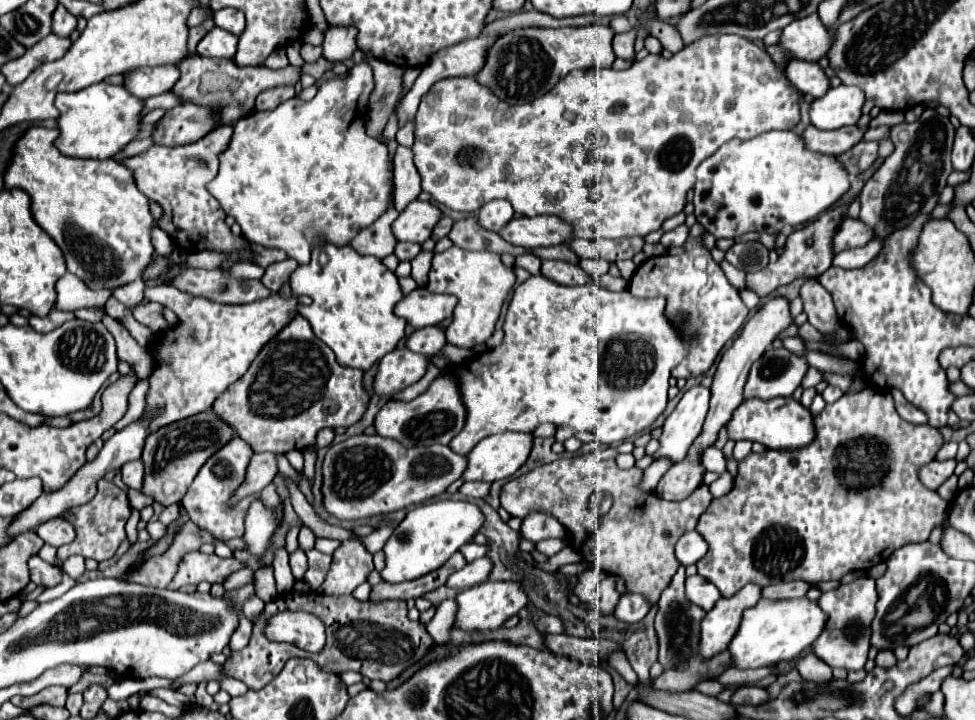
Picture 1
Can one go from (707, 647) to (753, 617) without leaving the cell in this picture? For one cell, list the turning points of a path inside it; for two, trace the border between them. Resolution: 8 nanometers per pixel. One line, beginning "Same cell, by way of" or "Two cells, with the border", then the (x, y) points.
Two cells, with the border (727, 651), (729, 643), (732, 641), (732, 638), (734, 638), (736, 632), (738, 631), (742, 619), (742, 614), (748, 608), (753, 608), (761, 599)

